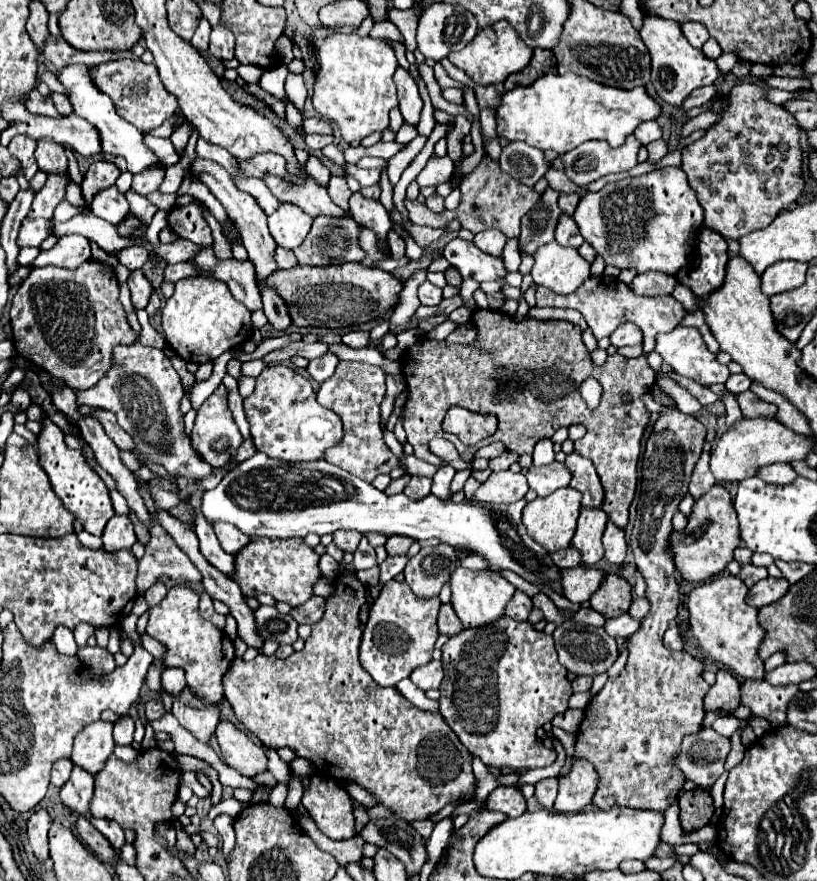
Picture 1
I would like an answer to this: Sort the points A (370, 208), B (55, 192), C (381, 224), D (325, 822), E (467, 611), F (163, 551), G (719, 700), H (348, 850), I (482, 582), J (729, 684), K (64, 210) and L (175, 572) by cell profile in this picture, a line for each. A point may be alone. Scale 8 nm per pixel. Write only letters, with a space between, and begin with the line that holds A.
A C
B
D
E I
F L
G J
H
K

